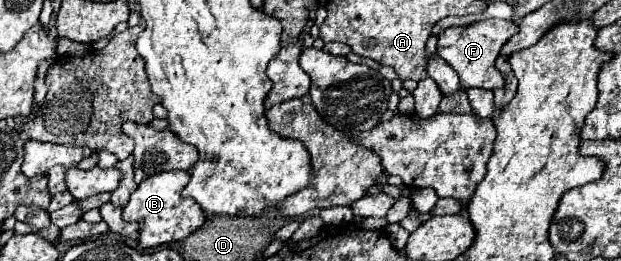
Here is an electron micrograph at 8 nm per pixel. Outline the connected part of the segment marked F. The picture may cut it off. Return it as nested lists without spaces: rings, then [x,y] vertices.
[[[503,19],[477,21],[477,23],[461,25],[461,27],[447,27],[439,33],[437,55],[457,71],[463,89],[481,87],[481,89],[493,91],[493,89],[503,87],[503,83],[505,83],[505,77],[495,67],[495,59],[497,59],[501,47],[507,43],[507,39],[515,33],[519,33],[519,27],[513,21],[503,21]]]

